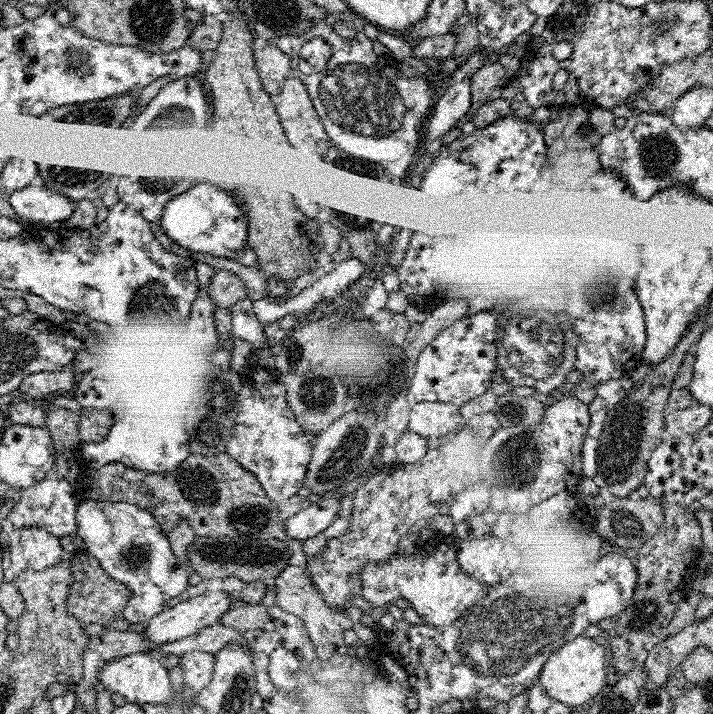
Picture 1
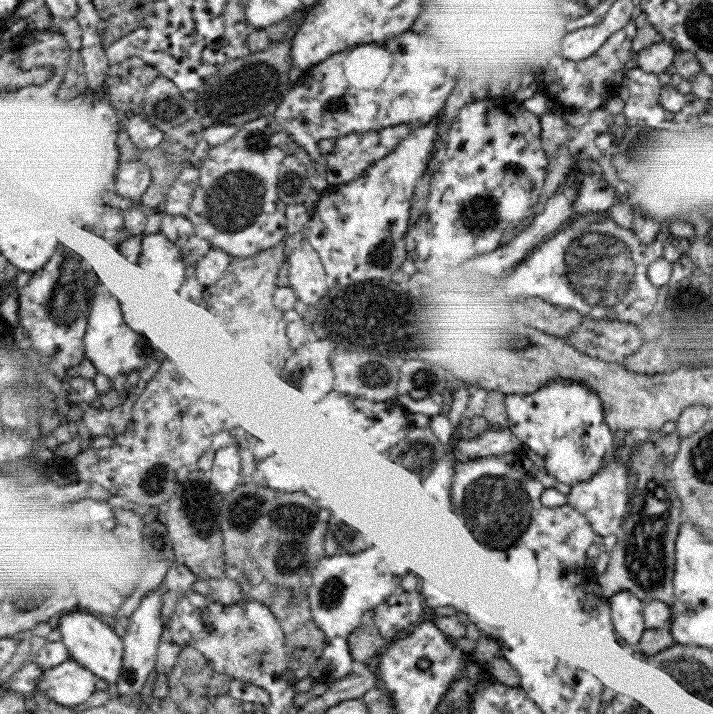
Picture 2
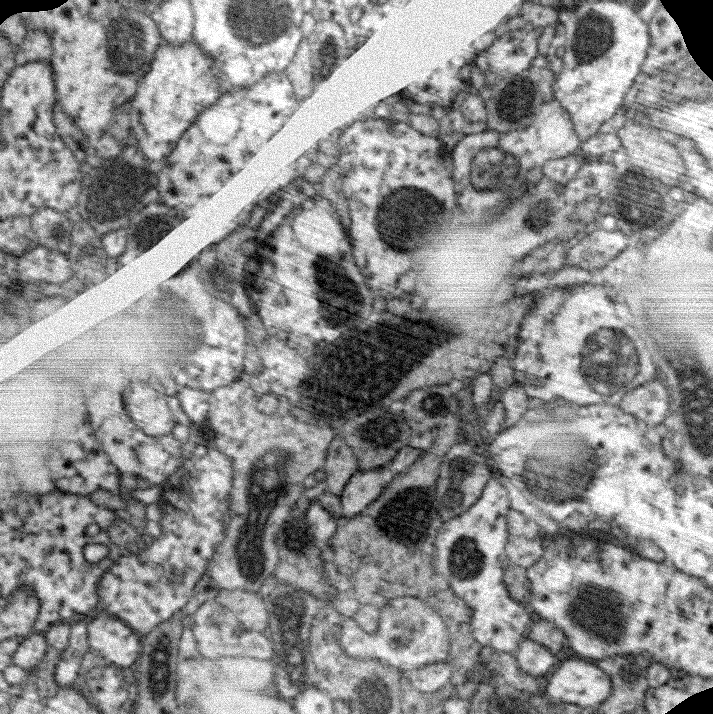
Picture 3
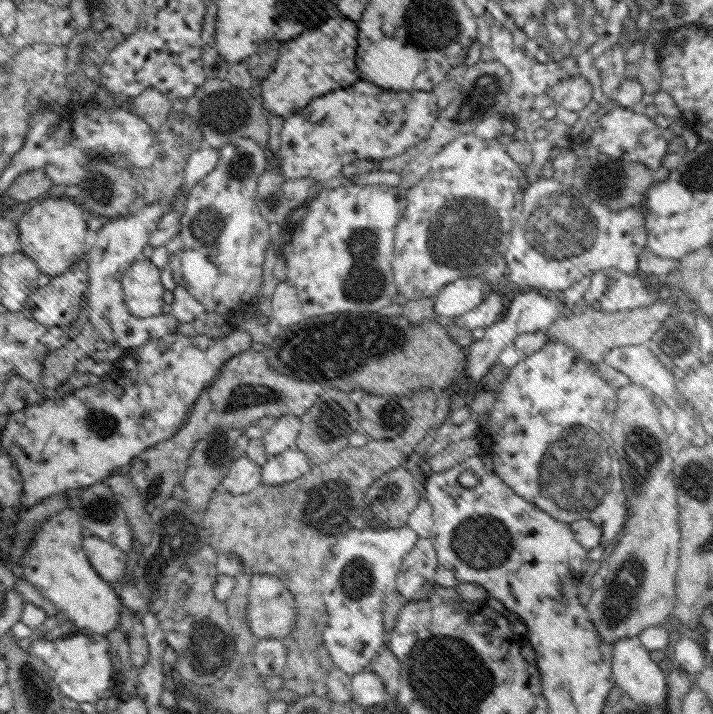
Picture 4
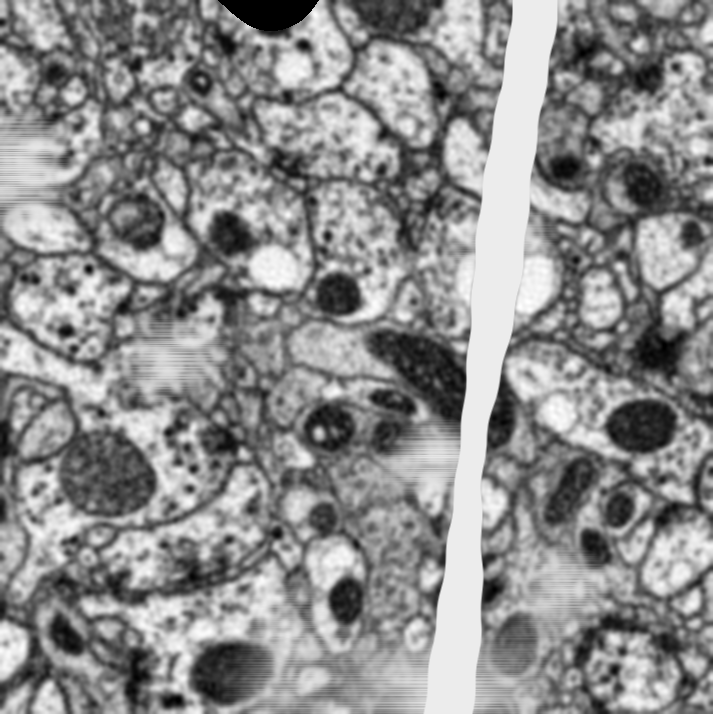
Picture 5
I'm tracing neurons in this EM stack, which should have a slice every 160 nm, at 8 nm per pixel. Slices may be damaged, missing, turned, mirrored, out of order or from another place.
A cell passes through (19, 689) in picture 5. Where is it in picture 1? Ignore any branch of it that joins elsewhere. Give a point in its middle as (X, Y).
(35, 204)

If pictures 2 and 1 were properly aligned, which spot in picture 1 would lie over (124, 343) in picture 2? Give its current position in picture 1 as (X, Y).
(443, 580)

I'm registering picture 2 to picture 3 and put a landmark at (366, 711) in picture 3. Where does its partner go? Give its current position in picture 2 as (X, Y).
(179, 680)

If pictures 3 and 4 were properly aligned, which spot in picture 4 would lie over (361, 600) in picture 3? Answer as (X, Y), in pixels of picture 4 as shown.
(241, 560)

